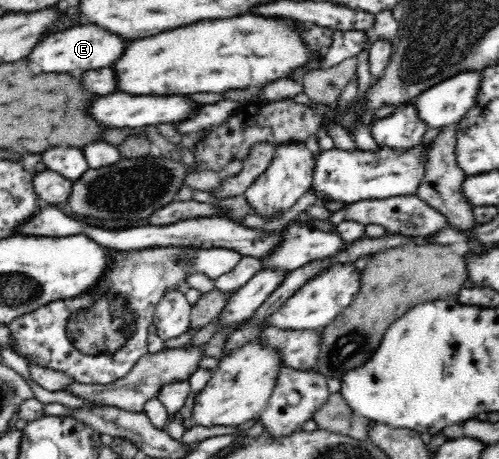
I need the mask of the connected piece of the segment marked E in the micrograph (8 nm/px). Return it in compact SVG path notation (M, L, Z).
M94 24L88 26L76 26L58 34L50 34L42 38L36 46L36 50L28 56L32 64L40 66L42 72L72 72L72 70L98 70L108 68L118 60L126 50L126 44L120 36L102 30Z

